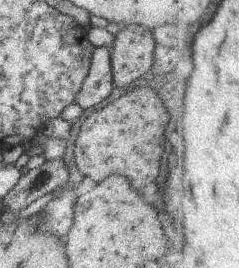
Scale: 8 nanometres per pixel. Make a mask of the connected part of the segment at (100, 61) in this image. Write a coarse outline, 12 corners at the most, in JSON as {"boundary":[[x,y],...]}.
{"boundary":[[106,46],[94,49],[74,95],[87,113],[110,95]]}

